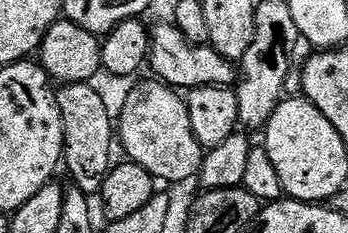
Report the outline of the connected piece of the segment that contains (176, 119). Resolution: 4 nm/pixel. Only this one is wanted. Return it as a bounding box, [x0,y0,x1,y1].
[118,79,205,183]

